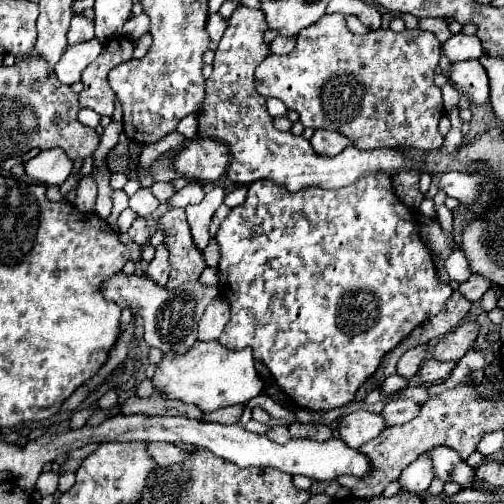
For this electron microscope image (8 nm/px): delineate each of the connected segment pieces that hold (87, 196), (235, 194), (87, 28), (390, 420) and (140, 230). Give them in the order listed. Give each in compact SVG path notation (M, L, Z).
M84 177L78 185L78 195L74 201L74 207L82 213L94 213L94 203L96 203L96 183L90 177Z
M236 187L232 193L228 193L226 195L226 199L224 199L224 205L228 205L230 209L234 209L234 207L240 207L244 201L246 201L246 187Z
M74 15L68 31L68 43L82 43L94 39L94 23L84 15Z
M392 401L384 407L384 411L380 413L384 423L390 427L390 425L402 425L410 419L416 417L420 409L420 403L414 403L414 401Z
M138 217L134 223L132 223L132 227L128 229L128 235L130 235L130 241L132 243L136 243L136 245L146 245L146 241L148 241L148 237L150 237L150 229L146 227L146 221L142 219L142 217Z

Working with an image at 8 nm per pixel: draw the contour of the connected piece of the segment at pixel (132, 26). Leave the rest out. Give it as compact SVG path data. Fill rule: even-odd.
M142 13L142 15L132 16L128 19L122 29L122 34L138 41L148 31L150 31L150 19Z

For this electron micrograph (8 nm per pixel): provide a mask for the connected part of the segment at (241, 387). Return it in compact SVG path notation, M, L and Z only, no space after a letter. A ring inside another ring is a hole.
M208 341L206 345L190 347L186 353L164 355L152 377L156 393L168 399L178 399L196 405L200 411L210 413L230 405L242 405L248 399L262 393L262 381L254 369L254 359L250 349L230 351L220 345L220 341Z

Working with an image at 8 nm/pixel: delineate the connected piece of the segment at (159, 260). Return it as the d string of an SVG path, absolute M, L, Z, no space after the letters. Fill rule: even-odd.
M164 245L156 247L156 257L150 261L150 265L146 267L146 277L154 283L158 283L158 287L164 287L168 281L168 273L170 273L170 263L168 263L168 251Z

